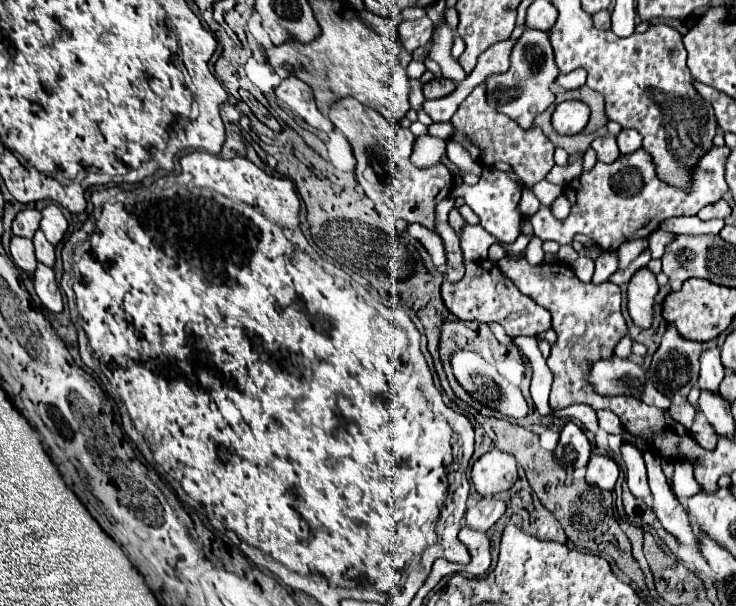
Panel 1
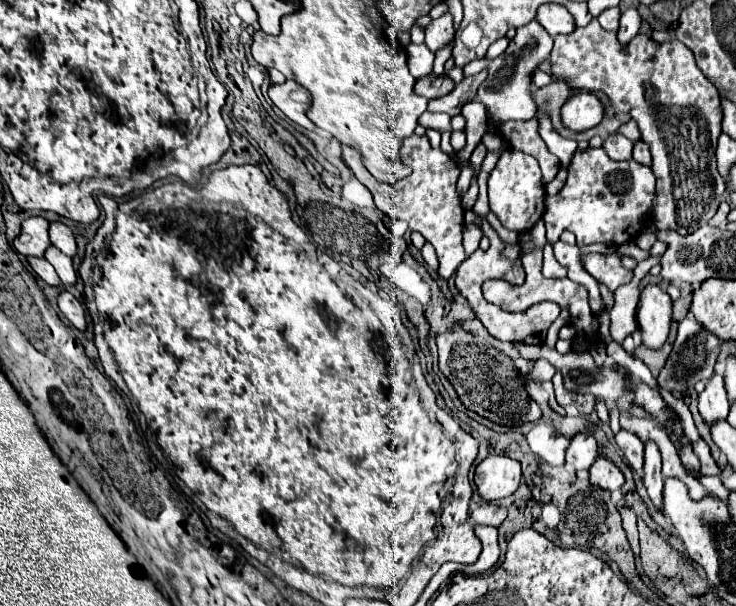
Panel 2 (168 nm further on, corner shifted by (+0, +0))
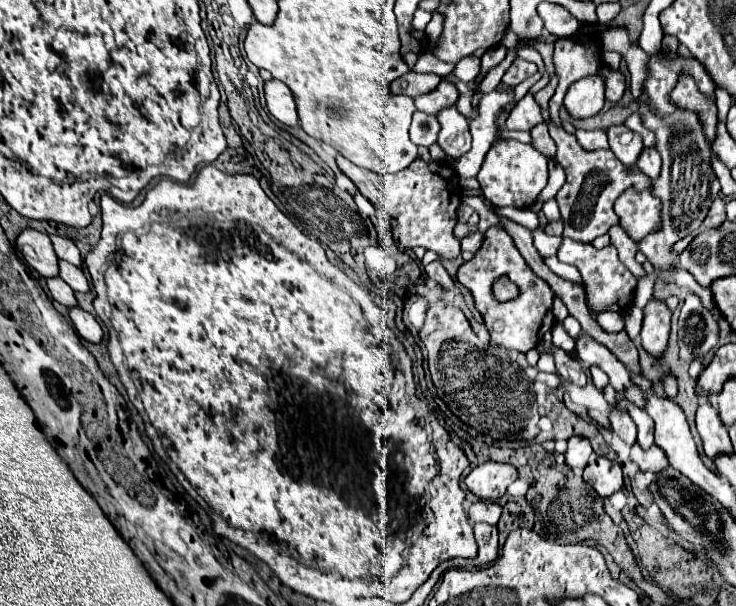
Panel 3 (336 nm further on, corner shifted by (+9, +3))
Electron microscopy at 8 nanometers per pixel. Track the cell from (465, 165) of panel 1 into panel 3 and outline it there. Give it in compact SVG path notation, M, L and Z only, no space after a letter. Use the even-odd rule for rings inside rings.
M456 106L444 108L438 114L438 120L442 124L442 130L438 134L438 144L448 156L460 158L464 152L470 150L472 138L468 130L468 120L456 110Z

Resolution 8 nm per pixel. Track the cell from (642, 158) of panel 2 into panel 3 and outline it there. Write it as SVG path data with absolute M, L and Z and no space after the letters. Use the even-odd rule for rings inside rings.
M644 148L644 152L640 152L636 166L650 178L656 178L660 172L660 154L654 148Z

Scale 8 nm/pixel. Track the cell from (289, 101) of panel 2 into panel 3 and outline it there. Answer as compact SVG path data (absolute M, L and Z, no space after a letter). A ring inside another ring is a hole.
M280 80L266 82L264 90L266 90L266 106L270 114L286 126L298 126L298 114L296 114L292 90Z

